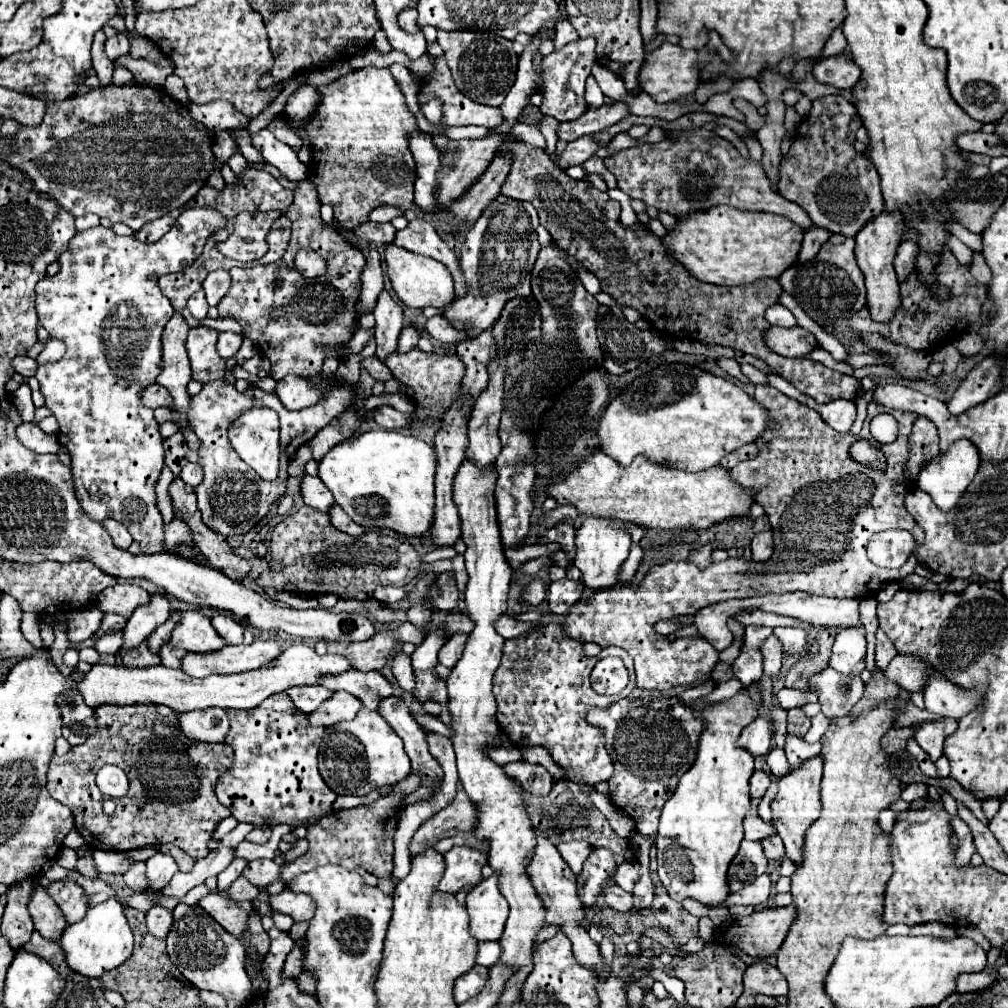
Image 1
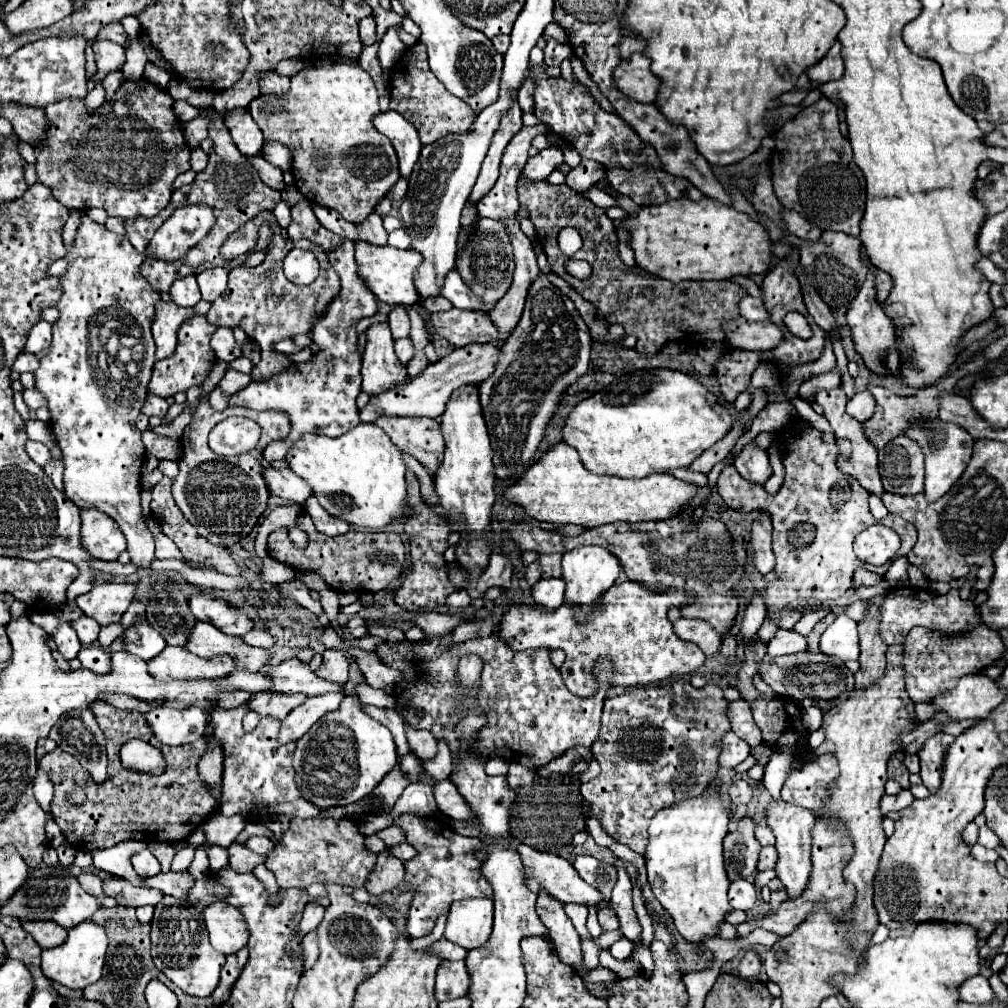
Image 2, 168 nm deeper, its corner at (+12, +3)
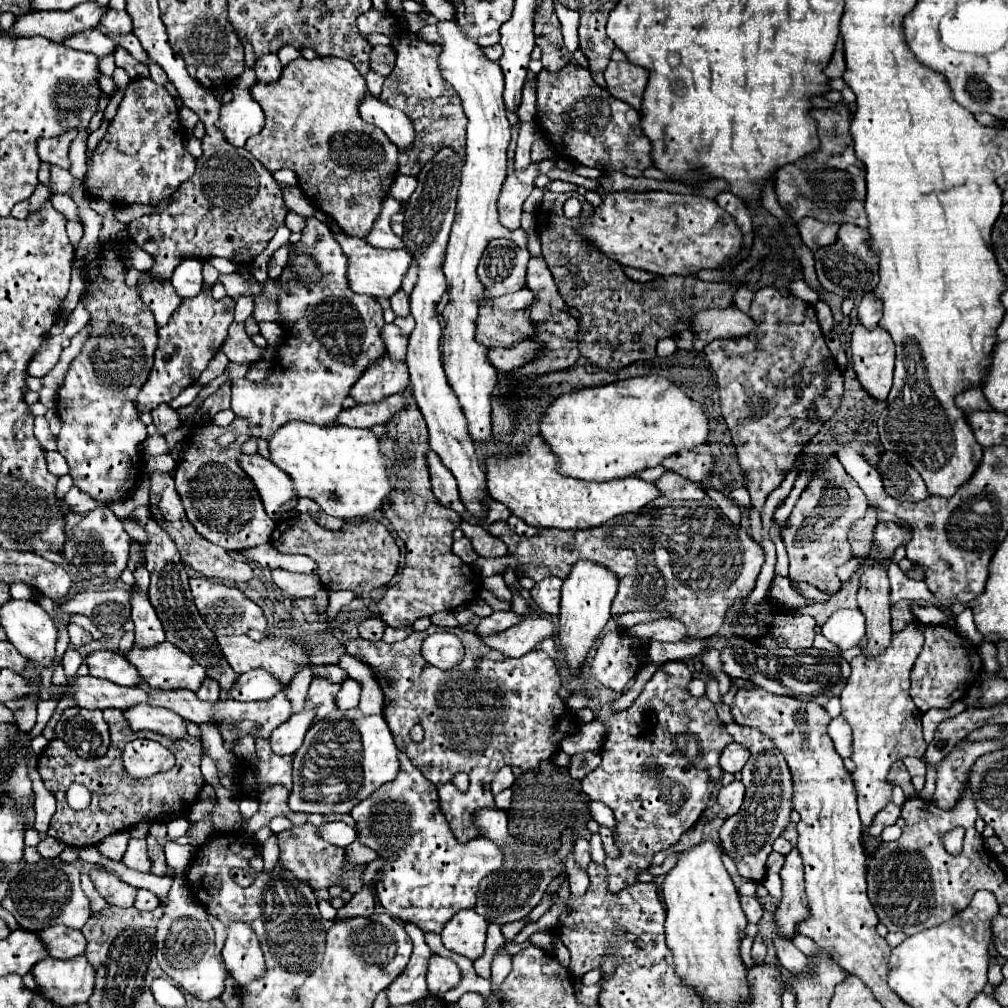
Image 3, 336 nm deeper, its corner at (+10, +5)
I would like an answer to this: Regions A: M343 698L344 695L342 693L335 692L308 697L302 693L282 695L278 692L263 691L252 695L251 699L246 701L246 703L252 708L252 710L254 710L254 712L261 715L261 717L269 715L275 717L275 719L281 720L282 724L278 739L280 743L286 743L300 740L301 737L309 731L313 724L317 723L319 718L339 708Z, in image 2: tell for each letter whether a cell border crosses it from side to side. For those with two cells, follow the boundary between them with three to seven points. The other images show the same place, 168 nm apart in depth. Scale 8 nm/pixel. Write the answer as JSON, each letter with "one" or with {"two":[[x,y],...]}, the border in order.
{"A":{"two":[[307,696],[294,708],[281,720]]}}

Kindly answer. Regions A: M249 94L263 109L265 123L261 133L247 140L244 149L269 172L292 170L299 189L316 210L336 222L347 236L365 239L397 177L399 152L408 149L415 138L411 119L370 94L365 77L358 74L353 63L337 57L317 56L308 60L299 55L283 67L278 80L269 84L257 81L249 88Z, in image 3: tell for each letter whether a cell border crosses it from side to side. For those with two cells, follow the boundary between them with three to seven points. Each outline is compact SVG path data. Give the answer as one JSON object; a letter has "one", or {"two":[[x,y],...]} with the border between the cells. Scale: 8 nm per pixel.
{"A":{"two":[[367,90],[358,103],[358,113],[366,121],[374,124],[399,151]]}}

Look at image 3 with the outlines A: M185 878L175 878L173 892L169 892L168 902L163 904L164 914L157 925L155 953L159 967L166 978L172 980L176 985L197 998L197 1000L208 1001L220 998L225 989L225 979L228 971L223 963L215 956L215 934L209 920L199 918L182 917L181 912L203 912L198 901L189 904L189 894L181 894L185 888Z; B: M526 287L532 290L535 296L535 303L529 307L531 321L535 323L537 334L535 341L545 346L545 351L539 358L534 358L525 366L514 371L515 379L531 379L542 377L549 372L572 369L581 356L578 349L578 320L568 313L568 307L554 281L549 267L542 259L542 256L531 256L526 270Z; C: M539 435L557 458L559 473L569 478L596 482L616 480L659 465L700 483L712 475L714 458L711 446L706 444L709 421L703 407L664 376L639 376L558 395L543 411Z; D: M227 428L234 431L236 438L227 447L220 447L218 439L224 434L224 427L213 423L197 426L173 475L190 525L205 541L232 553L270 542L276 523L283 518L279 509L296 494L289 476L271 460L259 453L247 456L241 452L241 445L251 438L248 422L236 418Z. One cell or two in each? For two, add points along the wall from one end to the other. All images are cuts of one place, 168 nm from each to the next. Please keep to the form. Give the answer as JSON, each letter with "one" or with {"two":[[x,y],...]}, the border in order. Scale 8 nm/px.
{"A":"one","B":"one","C":{"two":[[705,444],[701,444],[696,448],[682,448],[665,458],[661,464]]},"D":{"two":[[242,454],[236,462],[252,482],[266,515],[275,523]]}}

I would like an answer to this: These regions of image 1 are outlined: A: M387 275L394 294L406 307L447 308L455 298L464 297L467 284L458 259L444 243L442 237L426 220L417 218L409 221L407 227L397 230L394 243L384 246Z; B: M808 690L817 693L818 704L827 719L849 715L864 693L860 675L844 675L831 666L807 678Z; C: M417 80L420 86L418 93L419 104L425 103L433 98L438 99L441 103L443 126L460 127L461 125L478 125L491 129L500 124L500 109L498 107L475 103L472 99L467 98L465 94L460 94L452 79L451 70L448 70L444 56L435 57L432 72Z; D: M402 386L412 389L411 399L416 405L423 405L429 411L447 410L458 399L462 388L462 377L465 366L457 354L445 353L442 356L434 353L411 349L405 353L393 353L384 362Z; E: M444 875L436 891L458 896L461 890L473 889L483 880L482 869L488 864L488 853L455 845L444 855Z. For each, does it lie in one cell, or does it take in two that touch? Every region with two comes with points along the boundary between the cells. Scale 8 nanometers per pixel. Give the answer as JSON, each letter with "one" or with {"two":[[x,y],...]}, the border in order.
{"A":{"two":[[393,243],[403,249],[428,255],[438,260],[450,274],[455,297]]},"B":"one","C":"one","D":"one","E":"one"}

